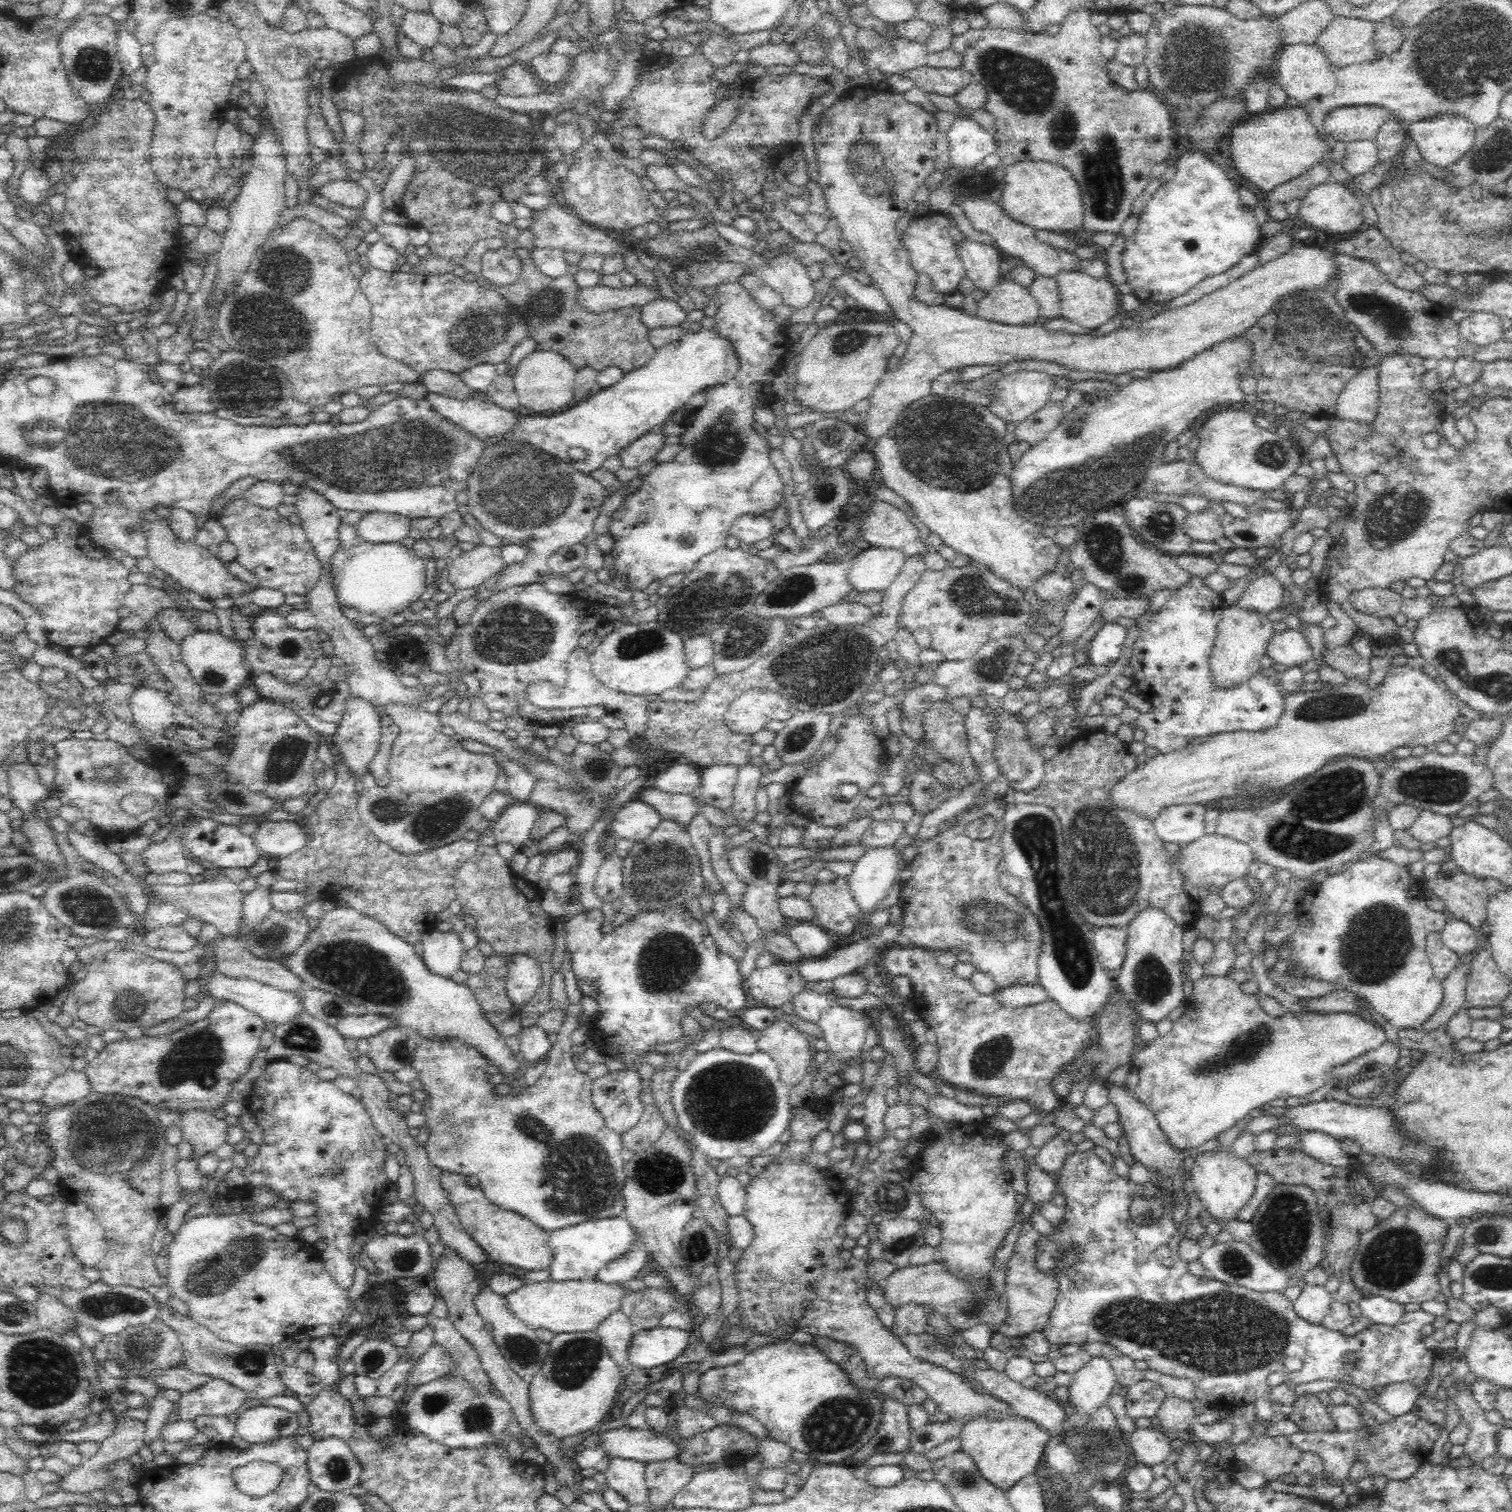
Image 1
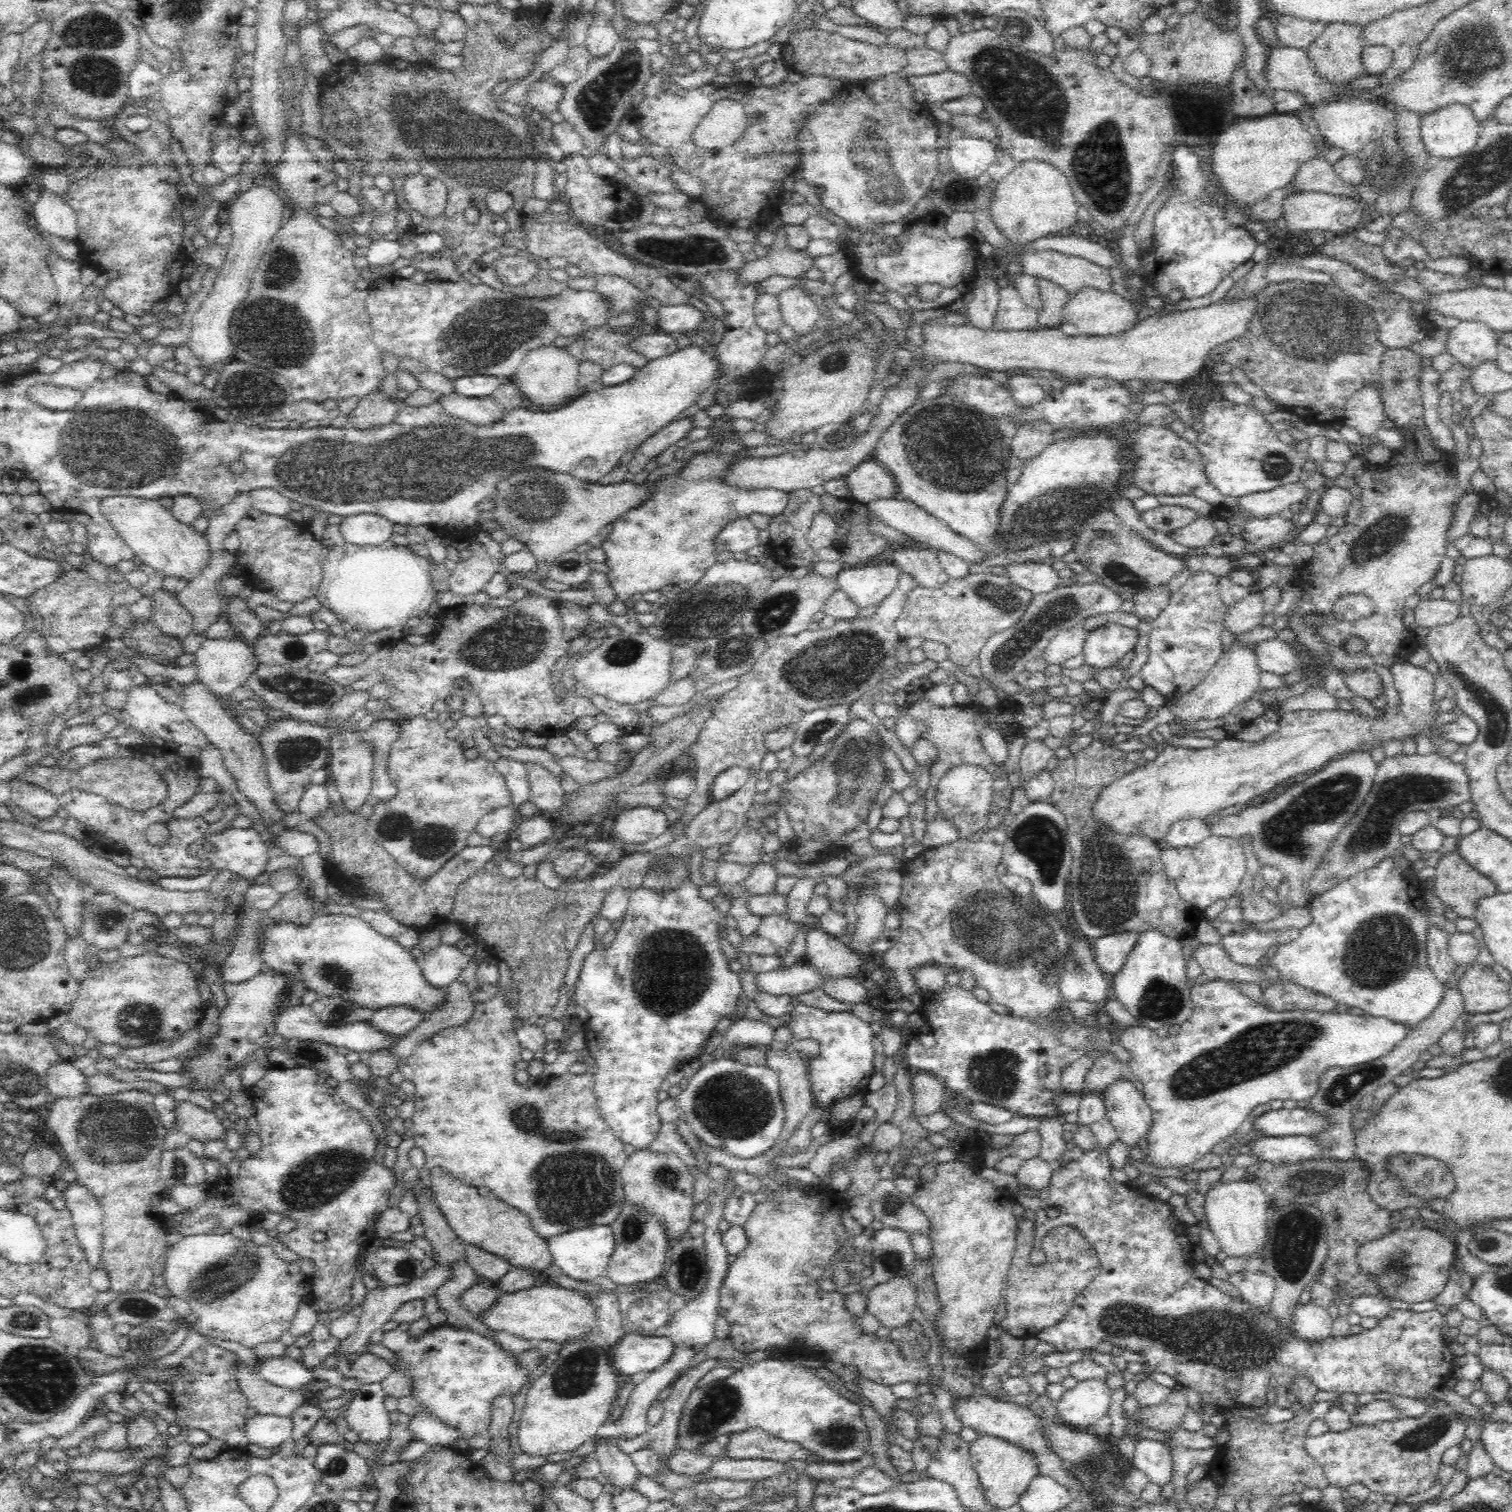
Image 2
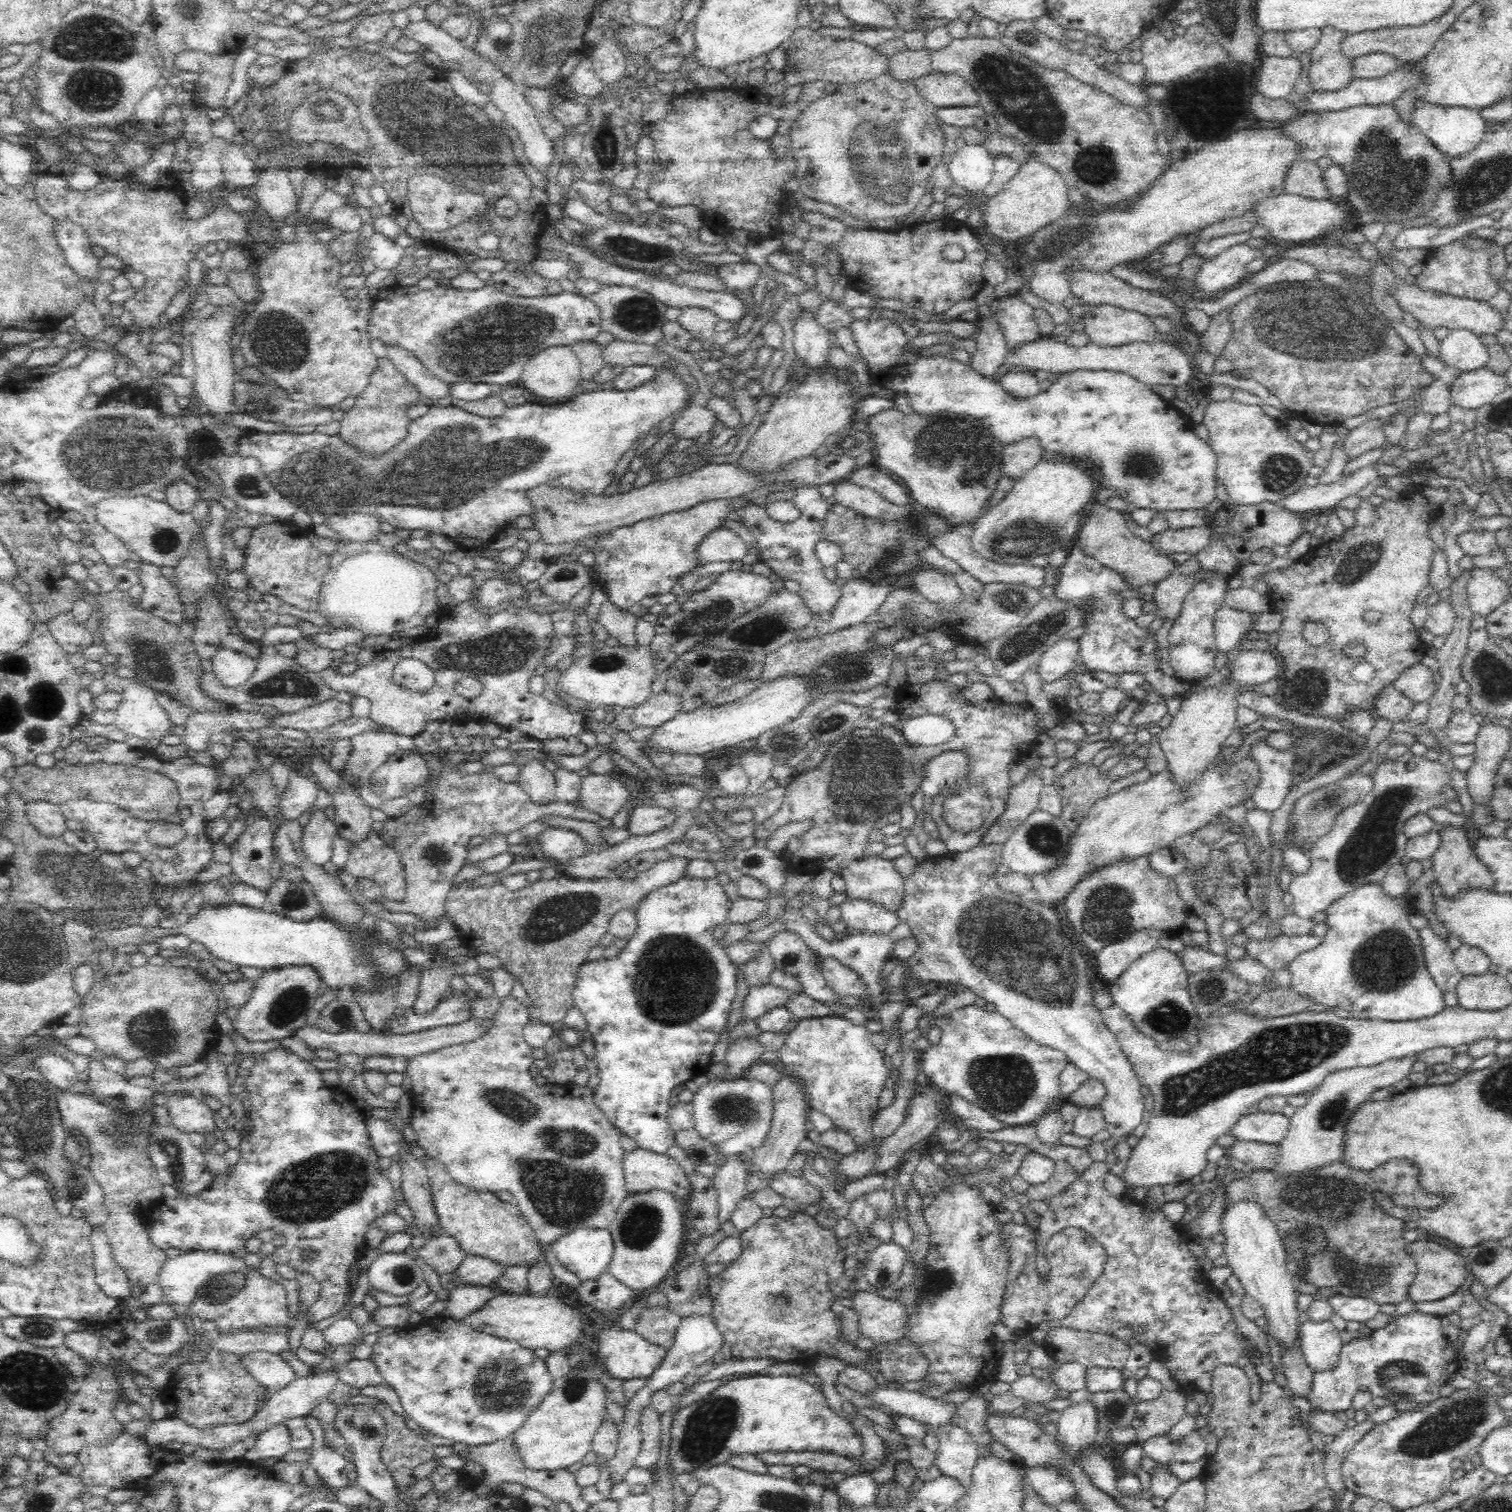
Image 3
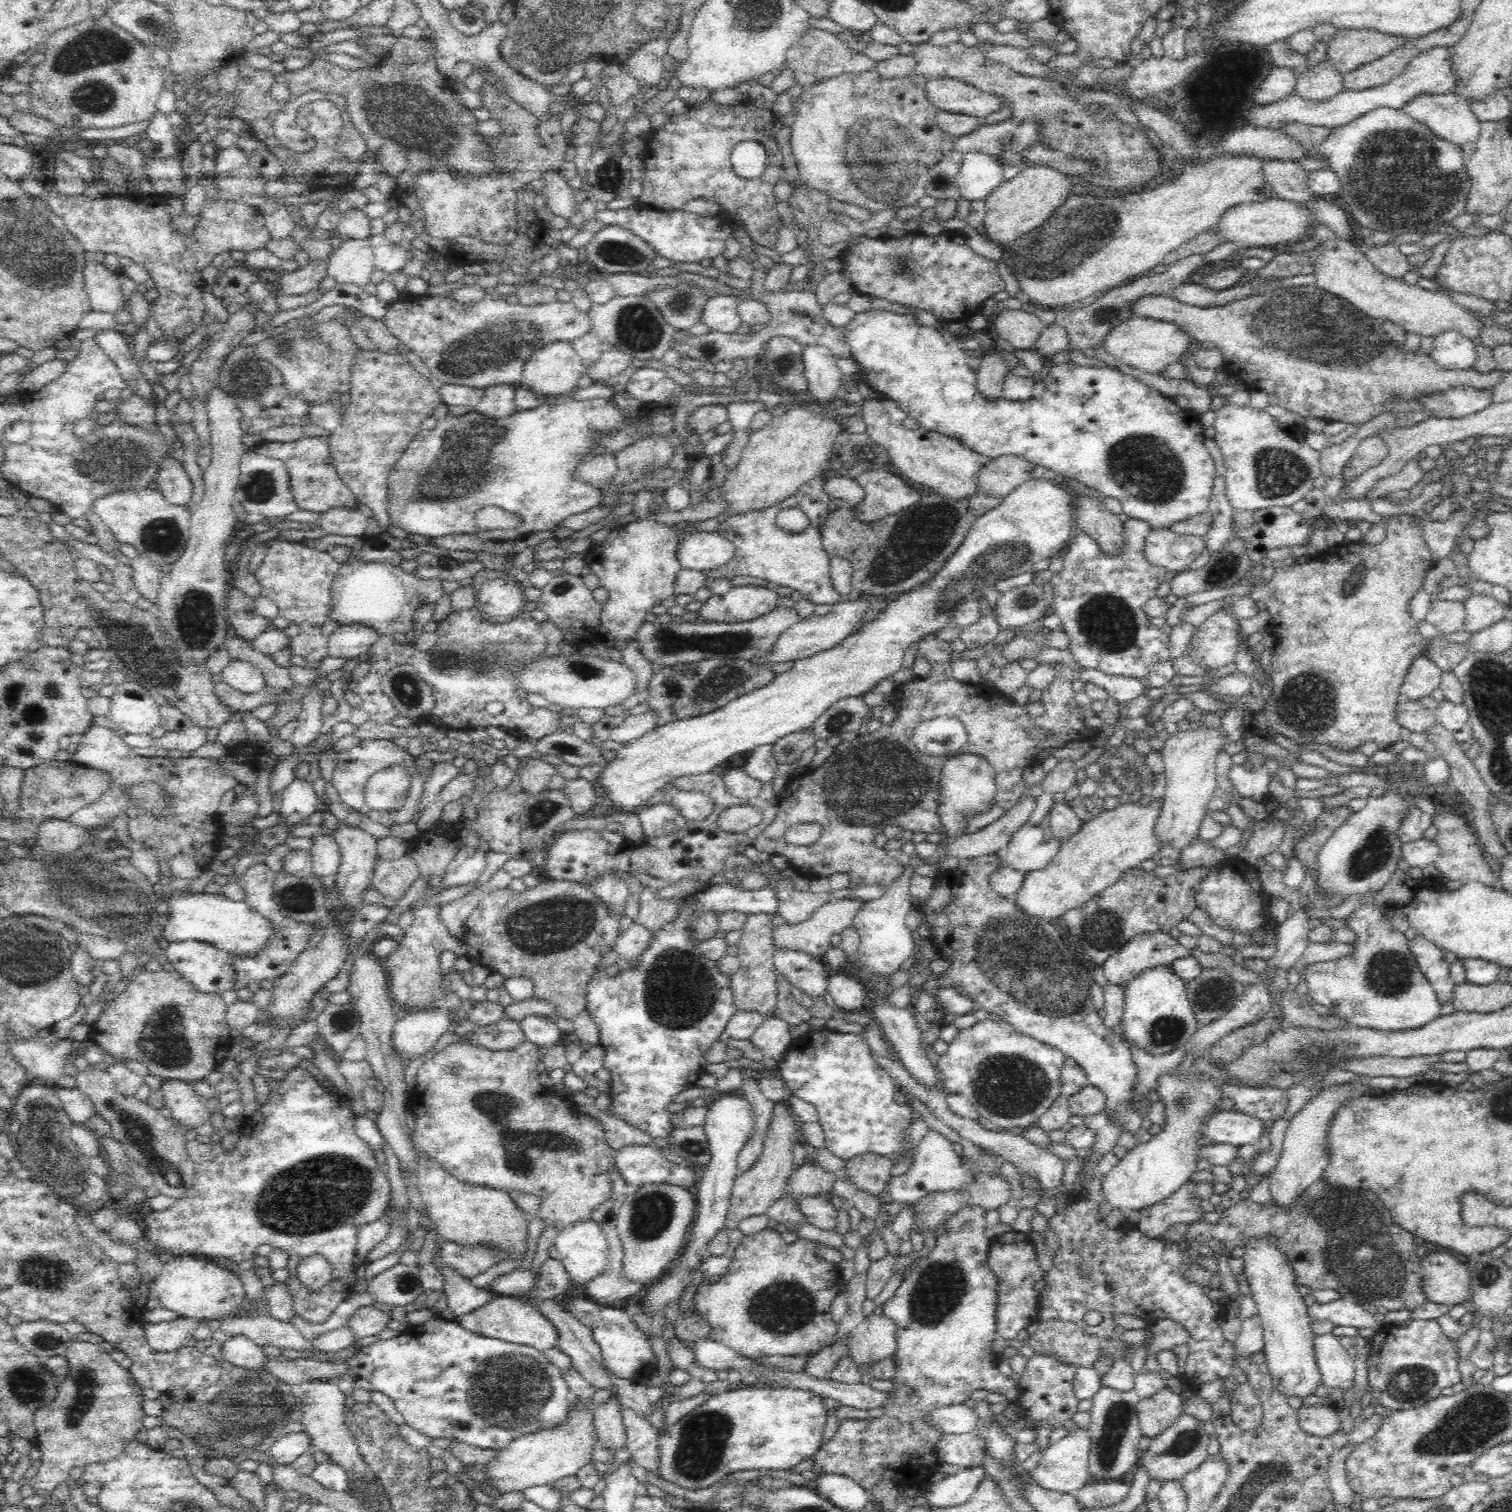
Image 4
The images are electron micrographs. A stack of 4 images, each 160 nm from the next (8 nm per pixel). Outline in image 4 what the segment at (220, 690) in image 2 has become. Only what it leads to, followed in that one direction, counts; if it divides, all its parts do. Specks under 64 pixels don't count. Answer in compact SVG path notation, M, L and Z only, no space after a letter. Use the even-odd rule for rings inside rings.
M231 659L228 666L220 672L222 681L232 688L247 693L260 693L263 695L264 681L262 671L250 662L241 659Z

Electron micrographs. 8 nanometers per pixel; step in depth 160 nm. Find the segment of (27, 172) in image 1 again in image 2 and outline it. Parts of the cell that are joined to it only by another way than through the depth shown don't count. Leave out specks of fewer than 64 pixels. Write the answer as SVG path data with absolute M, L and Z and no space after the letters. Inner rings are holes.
M40 186L38 200L32 204L31 216L32 223L40 234L52 234L62 240L76 242L76 213L62 201L60 195Z

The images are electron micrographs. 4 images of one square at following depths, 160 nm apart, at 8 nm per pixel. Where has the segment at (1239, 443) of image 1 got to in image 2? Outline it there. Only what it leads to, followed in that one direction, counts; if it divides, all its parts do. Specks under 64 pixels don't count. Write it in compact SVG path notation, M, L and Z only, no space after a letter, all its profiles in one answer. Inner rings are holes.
M1219 397L1212 399L1200 416L1202 433L1194 442L1202 459L1203 471L1207 481L1224 496L1242 496L1260 491L1274 490L1301 480L1302 466L1310 458L1306 451L1298 451L1278 439L1272 425L1262 417L1261 413L1251 405L1238 405Z

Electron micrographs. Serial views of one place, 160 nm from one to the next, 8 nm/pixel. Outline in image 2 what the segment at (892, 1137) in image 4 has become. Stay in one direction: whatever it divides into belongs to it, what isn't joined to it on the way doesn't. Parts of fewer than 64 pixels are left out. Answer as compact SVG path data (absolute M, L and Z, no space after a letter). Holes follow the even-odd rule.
M798 1003L790 1013L788 1024L793 1039L818 1042L816 1057L810 1057L809 1078L815 1104L830 1109L842 1098L865 1094L874 1071L875 1051L872 1046L870 1023L844 1010L826 1012L818 1007Z

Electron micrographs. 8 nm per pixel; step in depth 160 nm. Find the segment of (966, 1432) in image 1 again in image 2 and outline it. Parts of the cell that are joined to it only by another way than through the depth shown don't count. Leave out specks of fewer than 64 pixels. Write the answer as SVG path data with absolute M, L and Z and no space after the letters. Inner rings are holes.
M978 1433L978 1438L969 1443L969 1453L986 1499L998 1508L1017 1504L1026 1487L1040 1475L1037 1454L1032 1449L998 1435Z

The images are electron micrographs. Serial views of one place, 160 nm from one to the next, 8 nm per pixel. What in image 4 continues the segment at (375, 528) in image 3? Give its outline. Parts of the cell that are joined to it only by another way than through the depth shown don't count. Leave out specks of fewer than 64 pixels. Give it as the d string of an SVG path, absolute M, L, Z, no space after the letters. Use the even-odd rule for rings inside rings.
M336 507L320 514L317 520L320 528L325 534L338 536L359 536L364 537L368 528L368 517L360 510Z

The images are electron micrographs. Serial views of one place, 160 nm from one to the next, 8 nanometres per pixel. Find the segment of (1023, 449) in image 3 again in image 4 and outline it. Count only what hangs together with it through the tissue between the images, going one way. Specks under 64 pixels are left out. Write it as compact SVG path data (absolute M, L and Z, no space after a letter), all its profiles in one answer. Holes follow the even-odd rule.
M1005 454L993 458L978 476L980 492L1004 498L1019 484L1032 478L1036 465L1024 456Z

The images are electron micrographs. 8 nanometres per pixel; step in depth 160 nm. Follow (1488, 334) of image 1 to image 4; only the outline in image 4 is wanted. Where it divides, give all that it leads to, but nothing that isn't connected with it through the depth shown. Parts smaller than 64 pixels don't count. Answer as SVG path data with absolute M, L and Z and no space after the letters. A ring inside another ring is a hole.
M1454 330L1434 337L1429 356L1443 369L1466 370L1476 362L1478 342Z

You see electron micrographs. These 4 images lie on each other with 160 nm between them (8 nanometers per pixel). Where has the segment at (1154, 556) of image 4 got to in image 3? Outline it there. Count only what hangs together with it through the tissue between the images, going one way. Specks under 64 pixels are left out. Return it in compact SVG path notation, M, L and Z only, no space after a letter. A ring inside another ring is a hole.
M1206 524L1180 530L1166 530L1154 535L1152 546L1161 555L1178 560L1194 556L1210 542L1212 530Z

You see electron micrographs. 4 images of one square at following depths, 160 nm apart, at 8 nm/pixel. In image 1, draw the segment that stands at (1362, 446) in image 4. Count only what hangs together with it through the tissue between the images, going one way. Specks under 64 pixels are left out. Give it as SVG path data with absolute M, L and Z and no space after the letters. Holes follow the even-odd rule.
M1378 365L1360 369L1343 389L1335 408L1336 418L1361 423L1374 420L1379 406Z

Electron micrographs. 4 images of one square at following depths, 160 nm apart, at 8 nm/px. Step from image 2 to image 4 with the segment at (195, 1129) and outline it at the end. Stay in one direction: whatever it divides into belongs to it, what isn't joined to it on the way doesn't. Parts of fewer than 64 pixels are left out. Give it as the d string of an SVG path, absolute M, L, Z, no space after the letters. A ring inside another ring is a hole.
M174 1079L163 1080L160 1091L164 1097L164 1106L172 1113L174 1122L195 1129L211 1122L211 1103L198 1095L191 1083Z

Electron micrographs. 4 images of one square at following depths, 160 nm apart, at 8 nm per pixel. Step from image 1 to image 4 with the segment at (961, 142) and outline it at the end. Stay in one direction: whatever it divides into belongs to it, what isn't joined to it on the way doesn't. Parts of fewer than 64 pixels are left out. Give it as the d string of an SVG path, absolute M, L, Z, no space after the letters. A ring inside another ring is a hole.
M967 151L957 175L957 186L963 199L985 200L1002 182L1003 166L998 159L981 151Z

